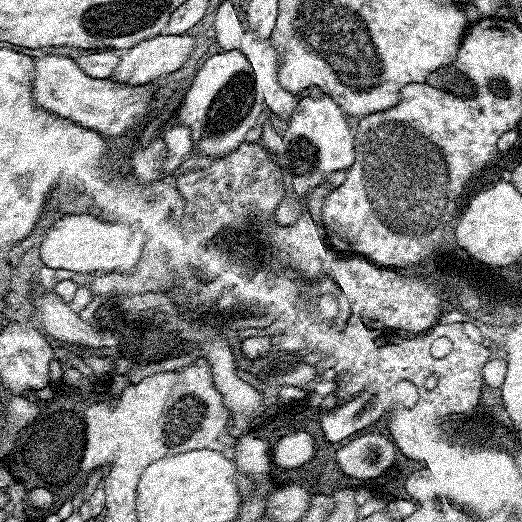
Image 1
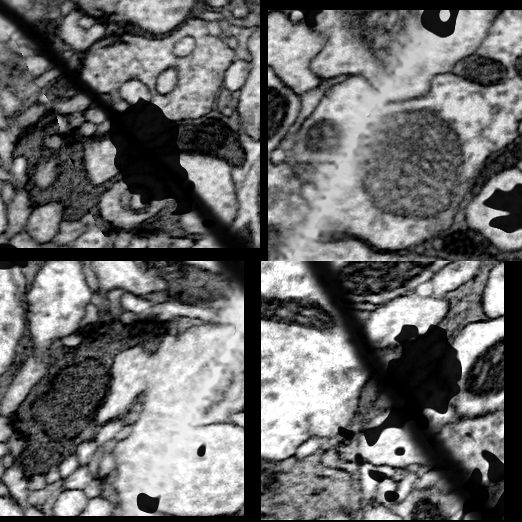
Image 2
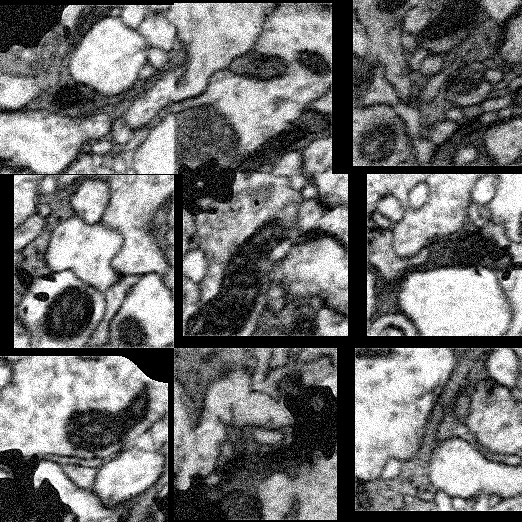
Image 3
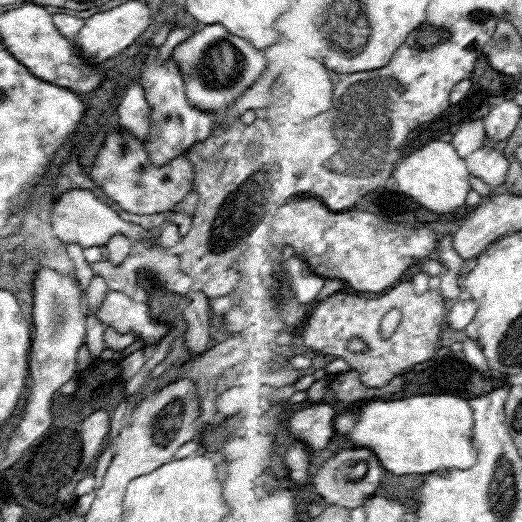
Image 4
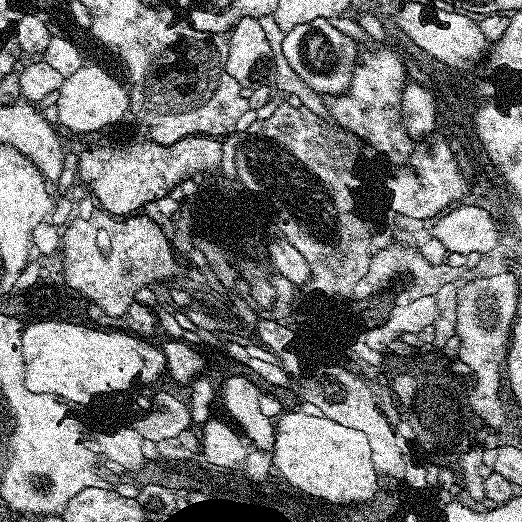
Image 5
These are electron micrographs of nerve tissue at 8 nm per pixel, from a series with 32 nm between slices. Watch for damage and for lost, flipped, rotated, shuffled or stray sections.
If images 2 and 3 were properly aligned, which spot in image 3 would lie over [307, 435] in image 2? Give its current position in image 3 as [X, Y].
[386, 460]

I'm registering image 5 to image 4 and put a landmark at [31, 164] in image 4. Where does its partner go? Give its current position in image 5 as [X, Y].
[517, 190]

